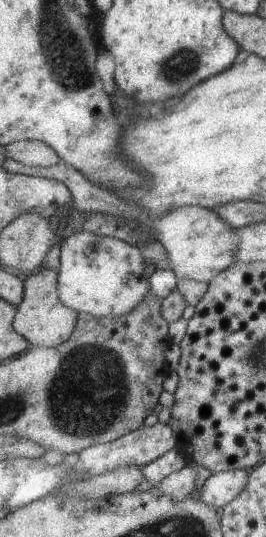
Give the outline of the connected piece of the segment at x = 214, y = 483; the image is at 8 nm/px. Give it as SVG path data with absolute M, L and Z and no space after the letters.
M228 470L212 474L204 483L200 500L214 508L225 508L246 489L250 470Z

